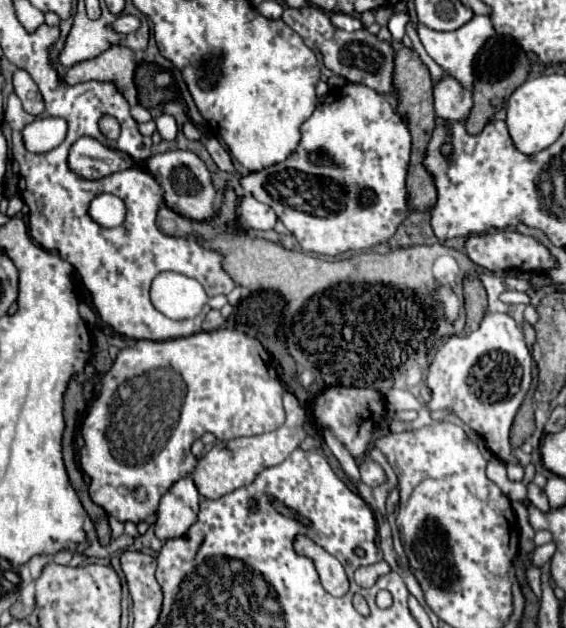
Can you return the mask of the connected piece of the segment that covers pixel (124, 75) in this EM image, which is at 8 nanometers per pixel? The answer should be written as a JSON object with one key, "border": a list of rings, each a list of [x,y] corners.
{"border":[[[113,45],[113,49],[107,49],[105,53],[101,53],[101,57],[73,65],[63,79],[69,85],[83,83],[89,79],[115,81],[121,93],[125,93],[129,105],[137,105],[137,87],[135,87],[137,67],[139,61],[135,59],[135,53],[129,47]]]}

